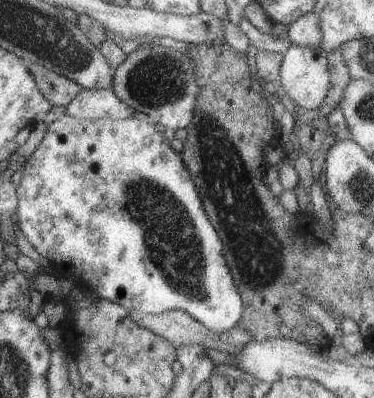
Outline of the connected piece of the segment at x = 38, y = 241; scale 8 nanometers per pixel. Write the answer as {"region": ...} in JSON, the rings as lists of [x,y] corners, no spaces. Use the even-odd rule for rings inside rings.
{"region":[[[66,113],[62,119],[57,119],[48,125],[43,141],[22,167],[23,179],[16,189],[18,195],[16,213],[19,227],[41,257],[51,257],[51,261],[55,263],[69,265],[73,273],[79,275],[79,279],[89,285],[89,291],[95,291],[97,298],[117,302],[130,312],[139,310],[144,314],[159,315],[169,310],[183,310],[200,321],[207,329],[221,333],[234,328],[240,322],[244,310],[242,297],[233,283],[231,271],[223,257],[223,245],[219,241],[219,235],[209,216],[203,209],[203,202],[199,197],[191,172],[187,169],[181,153],[175,151],[170,142],[171,135],[157,131],[155,124],[150,120],[134,117],[124,120],[111,118],[82,120]]]}

